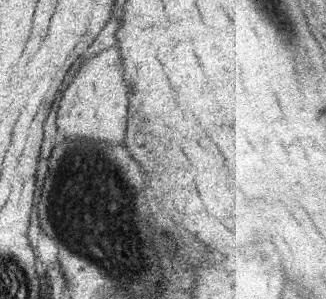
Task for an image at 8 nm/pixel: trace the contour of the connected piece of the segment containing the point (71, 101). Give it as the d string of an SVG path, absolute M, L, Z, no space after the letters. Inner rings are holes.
M118 45L104 49L89 59L81 60L72 74L72 81L62 92L58 104L59 139L80 138L82 142L102 141L122 144L126 136L130 94L125 81L125 66Z

